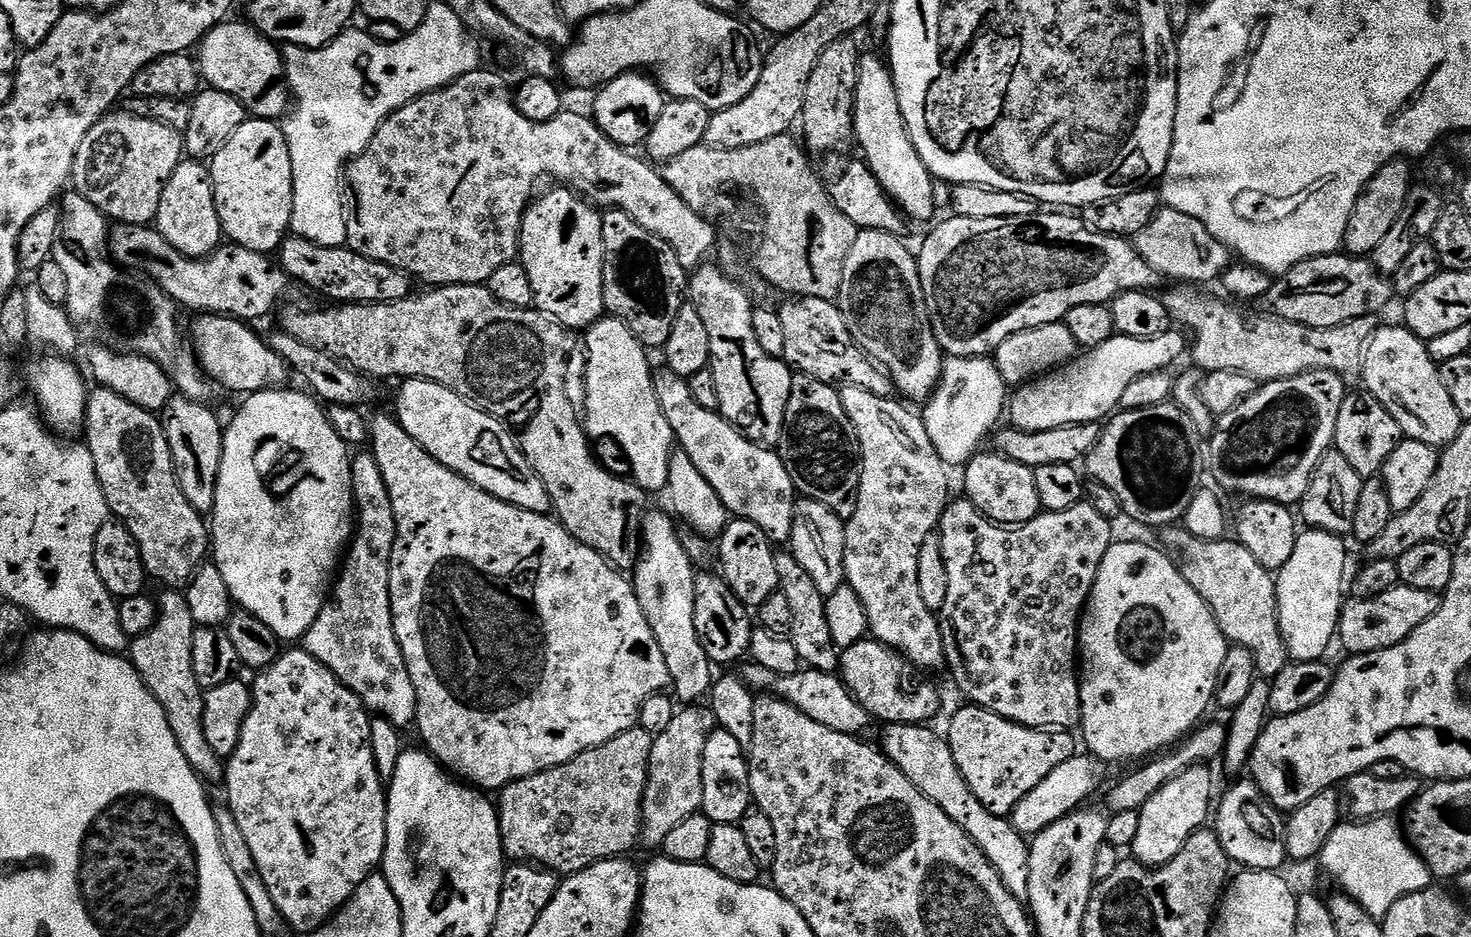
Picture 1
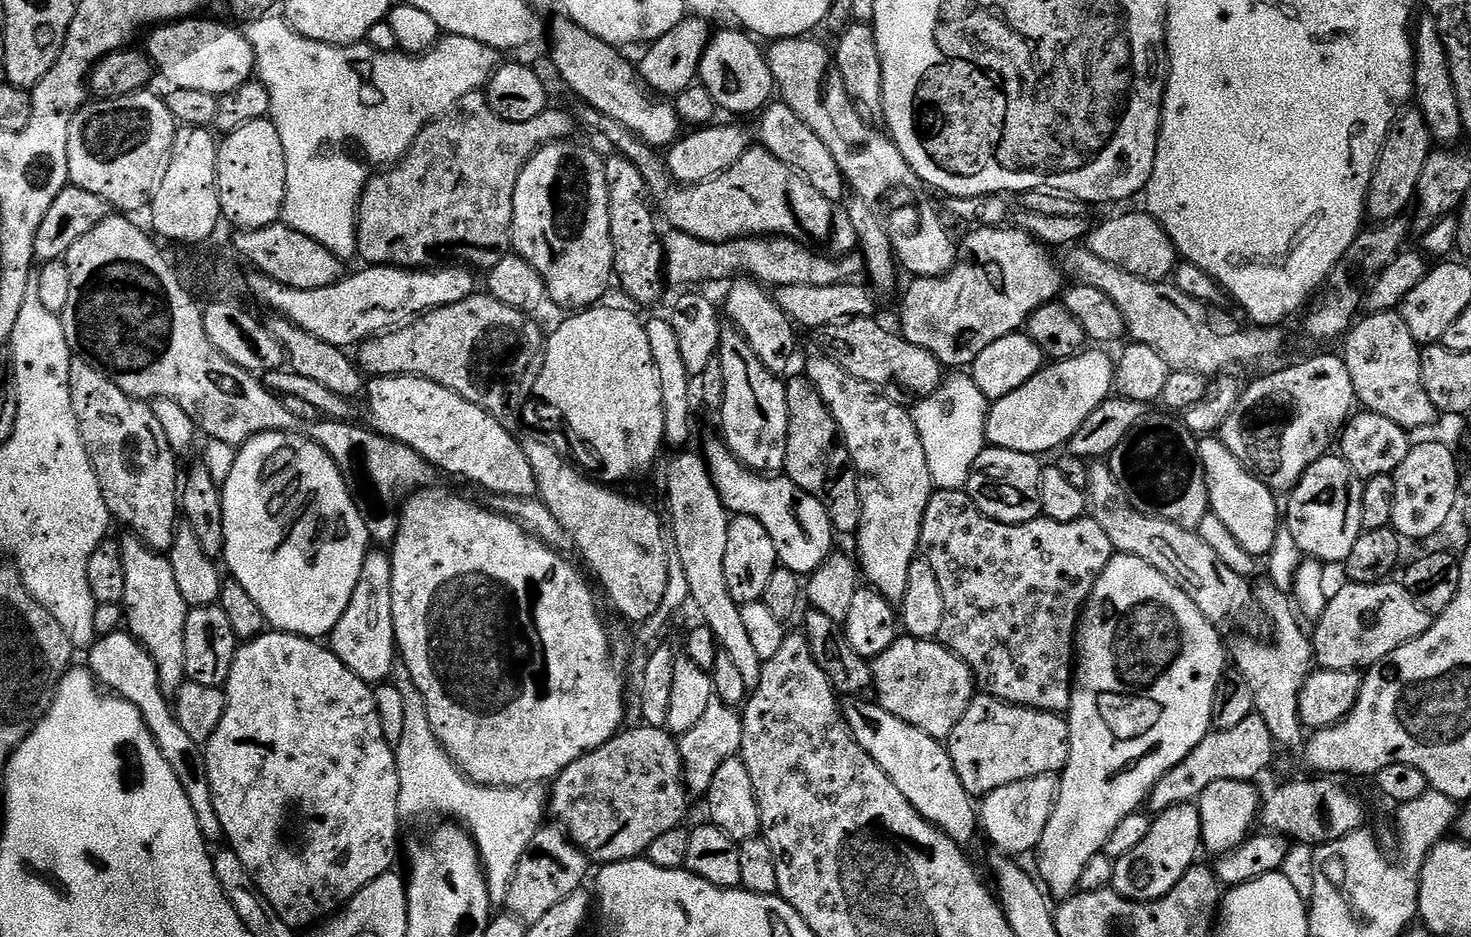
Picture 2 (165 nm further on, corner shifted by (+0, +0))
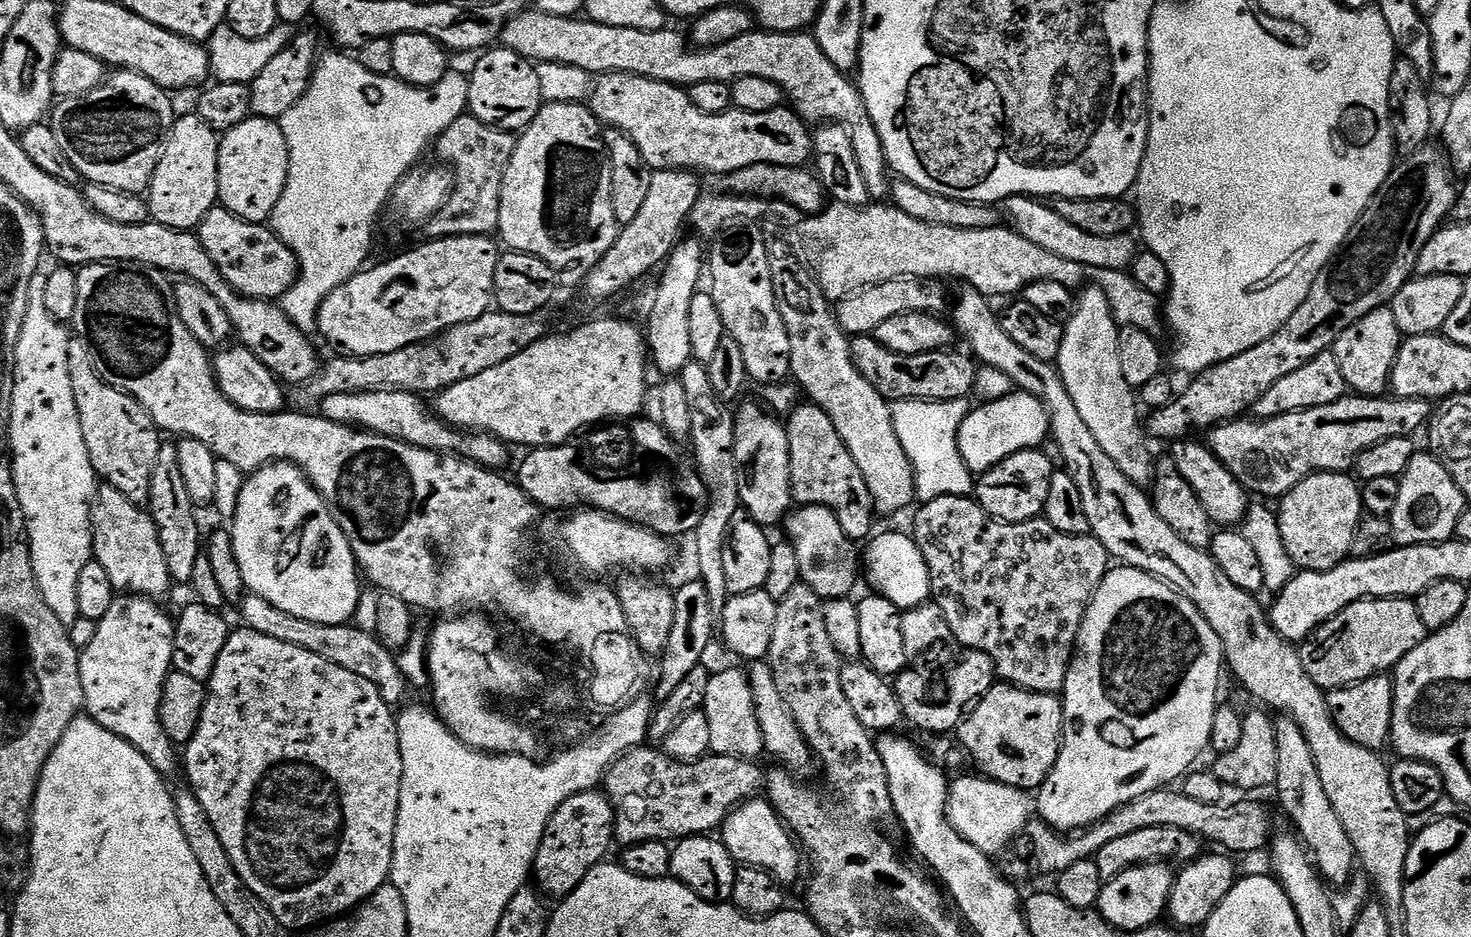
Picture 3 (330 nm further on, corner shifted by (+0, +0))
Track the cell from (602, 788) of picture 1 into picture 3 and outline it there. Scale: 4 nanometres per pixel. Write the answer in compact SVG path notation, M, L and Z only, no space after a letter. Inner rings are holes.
M641 746L631 748L618 762L608 767L602 781L602 791L612 803L616 819L615 839L621 840L621 845L637 844L662 840L679 842L686 836L702 836L712 834L724 823L724 819L745 800L759 797L766 788L766 772L754 760L742 758L726 758L725 756L704 756L701 760L684 762L675 760L656 746Z

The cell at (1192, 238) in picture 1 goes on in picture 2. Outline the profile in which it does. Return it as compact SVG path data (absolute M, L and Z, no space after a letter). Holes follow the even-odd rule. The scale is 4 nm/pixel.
M1144 210L1128 212L1125 216L1116 216L1113 220L1098 225L1097 228L1095 225L1086 237L1086 247L1089 252L1092 252L1098 258L1102 258L1102 262L1110 262L1143 280L1167 281L1172 273L1176 271L1178 263L1177 250L1172 245L1172 240L1166 234L1166 230L1153 216L1148 215L1147 211Z

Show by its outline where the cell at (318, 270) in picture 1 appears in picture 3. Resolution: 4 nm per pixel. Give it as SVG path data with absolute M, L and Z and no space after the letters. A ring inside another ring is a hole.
M217 206L202 218L198 235L206 254L214 258L214 266L218 266L222 278L240 296L276 302L296 285L300 263L267 223L251 224L223 206Z

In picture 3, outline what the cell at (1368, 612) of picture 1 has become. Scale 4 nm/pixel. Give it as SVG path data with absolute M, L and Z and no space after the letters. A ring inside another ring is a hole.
M1411 599L1359 600L1320 625L1307 640L1303 641L1300 657L1302 666L1306 666L1306 674L1314 678L1319 688L1325 690L1345 688L1371 676L1391 673L1396 664L1402 662L1402 658L1406 658L1406 654L1410 654L1410 650L1421 644L1427 635L1429 635L1428 628L1422 626L1422 618L1418 618L1418 610Z

